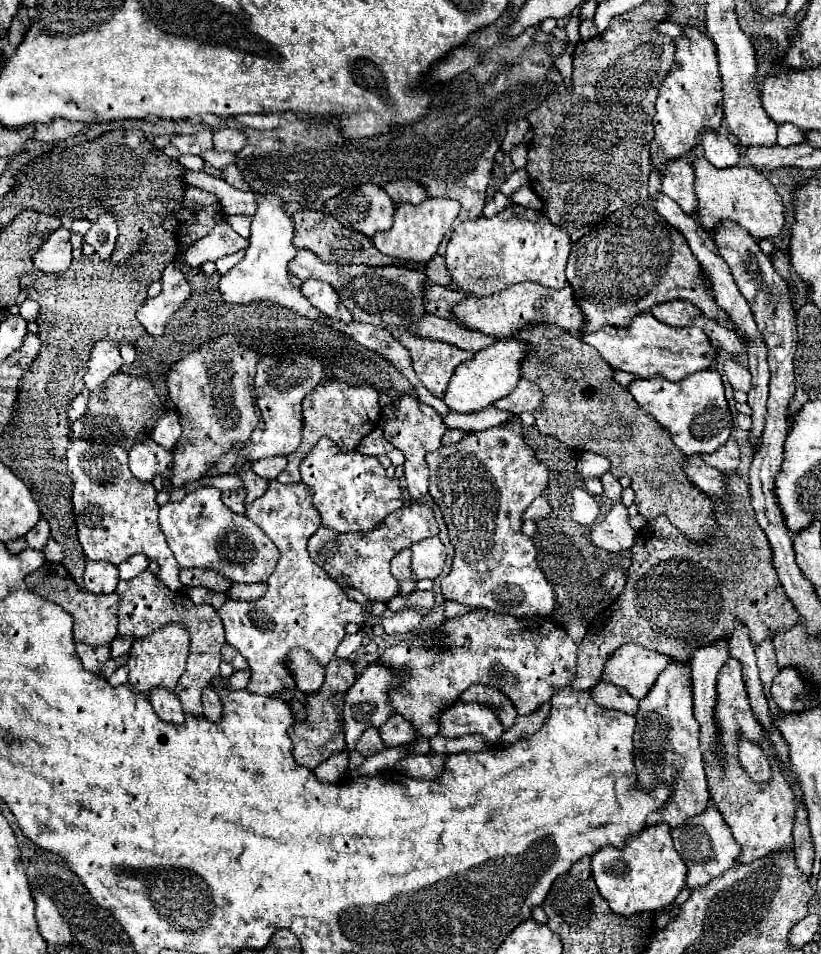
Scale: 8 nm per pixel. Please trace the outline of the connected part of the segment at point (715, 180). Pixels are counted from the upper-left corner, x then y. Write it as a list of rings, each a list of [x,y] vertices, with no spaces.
[[[706,158],[696,160],[694,172],[696,172],[694,190],[696,196],[700,198],[700,226],[704,226],[706,230],[716,230],[720,222],[734,220],[740,226],[744,226],[756,240],[774,238],[782,232],[786,208],[766,174],[758,172],[752,166],[748,168],[734,166],[728,170],[720,170],[714,168]]]

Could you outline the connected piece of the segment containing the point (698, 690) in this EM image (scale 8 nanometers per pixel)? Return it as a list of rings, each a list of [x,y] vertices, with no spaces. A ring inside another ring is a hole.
[[[718,638],[716,642],[698,648],[690,660],[694,684],[694,716],[700,722],[702,752],[716,748],[718,742],[718,732],[714,732],[712,710],[716,704],[716,678],[728,656],[728,642],[724,638]]]

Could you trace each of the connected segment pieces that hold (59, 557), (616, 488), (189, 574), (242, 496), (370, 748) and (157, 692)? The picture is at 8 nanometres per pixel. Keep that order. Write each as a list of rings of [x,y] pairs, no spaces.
[[[48,540],[48,546],[44,550],[44,556],[48,558],[48,562],[62,562],[64,560],[64,548],[56,542],[56,540]]]
[[[606,472],[606,474],[600,478],[600,482],[602,482],[602,486],[604,486],[604,494],[606,494],[606,497],[612,503],[621,502],[623,487],[620,486],[618,478],[614,478],[610,472]]]
[[[192,568],[192,570],[180,570],[180,582],[184,586],[204,586],[216,592],[228,592],[230,582],[208,568]]]
[[[228,490],[222,492],[222,502],[236,514],[244,514],[244,500],[246,500],[246,492],[244,490]]]
[[[368,728],[368,730],[360,736],[360,740],[358,740],[358,744],[356,744],[356,750],[358,750],[360,754],[364,754],[364,756],[378,754],[378,752],[384,750],[384,748],[386,748],[386,746],[380,744],[380,732],[378,732],[376,728]]]
[[[152,688],[148,692],[148,698],[154,706],[154,712],[166,720],[166,722],[172,722],[172,724],[180,724],[184,722],[184,712],[182,712],[182,706],[180,706],[180,700],[176,698],[174,692],[166,690],[166,688]]]

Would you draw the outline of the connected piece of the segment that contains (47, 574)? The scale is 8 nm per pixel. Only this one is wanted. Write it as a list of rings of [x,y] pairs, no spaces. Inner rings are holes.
[[[44,564],[30,576],[26,576],[26,586],[34,594],[42,596],[48,602],[54,602],[62,606],[68,614],[74,618],[74,640],[84,642],[90,646],[98,644],[110,644],[112,638],[118,634],[118,606],[120,596],[116,592],[112,594],[90,594],[76,586],[76,582],[70,578],[68,570],[62,564]]]

